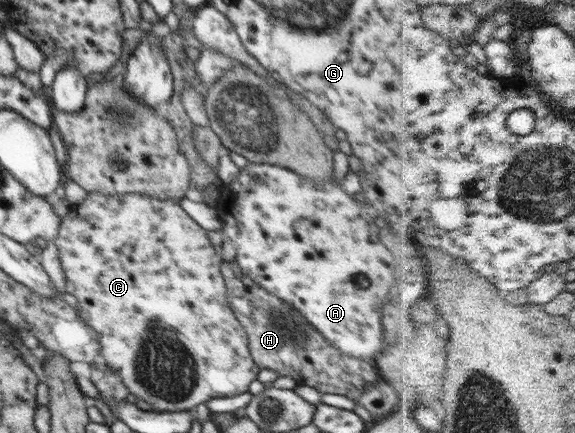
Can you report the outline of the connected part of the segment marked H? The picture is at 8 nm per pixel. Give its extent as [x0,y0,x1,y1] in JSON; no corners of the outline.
[221,260,380,399]

